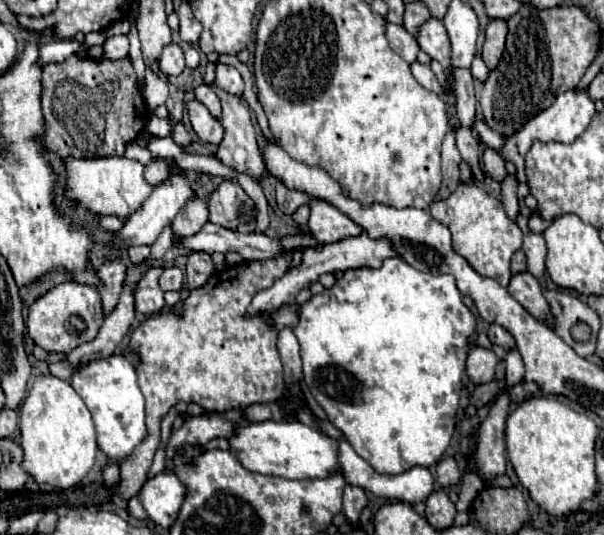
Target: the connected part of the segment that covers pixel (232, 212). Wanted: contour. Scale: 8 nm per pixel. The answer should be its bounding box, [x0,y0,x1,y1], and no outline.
[210,181,256,233]

